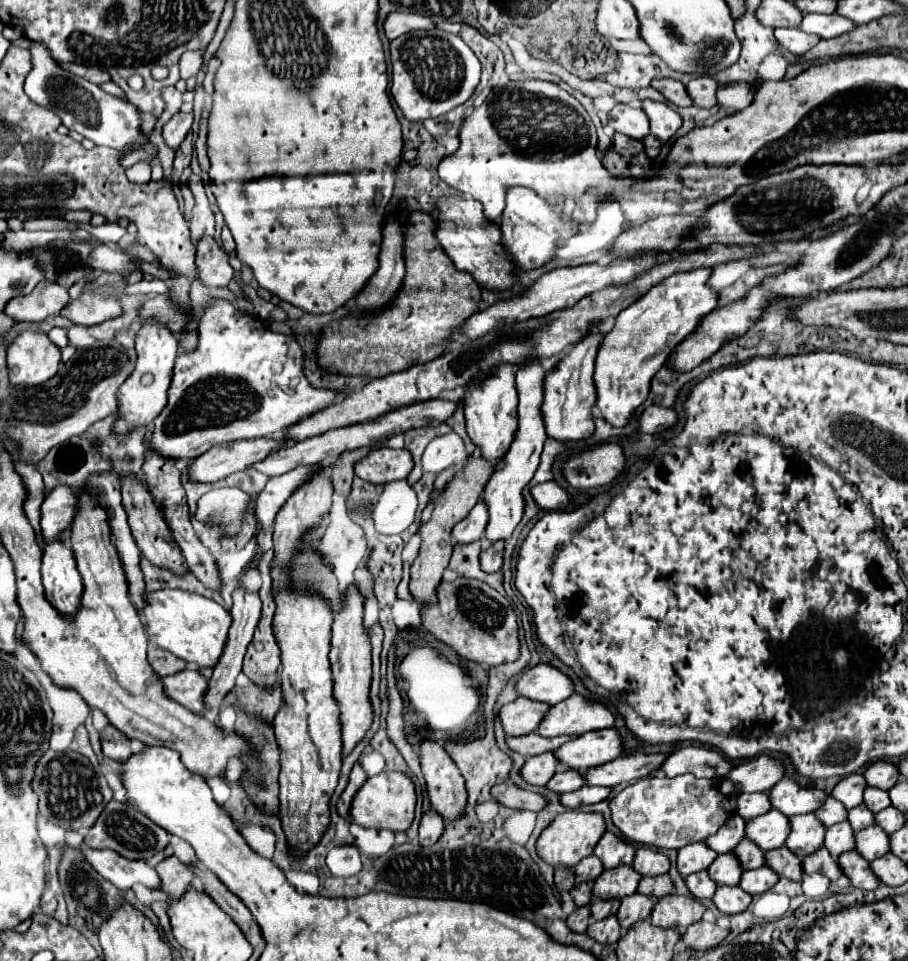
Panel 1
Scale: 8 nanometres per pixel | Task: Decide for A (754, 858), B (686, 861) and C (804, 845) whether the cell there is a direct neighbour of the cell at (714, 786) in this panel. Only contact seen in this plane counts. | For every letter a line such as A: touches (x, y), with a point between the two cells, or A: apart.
A: apart
B: touches (691, 843)
C: apart

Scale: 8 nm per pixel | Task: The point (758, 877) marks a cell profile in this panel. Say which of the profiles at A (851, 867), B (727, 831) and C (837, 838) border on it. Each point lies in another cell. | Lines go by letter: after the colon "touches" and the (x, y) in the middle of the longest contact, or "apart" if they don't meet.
A: apart
B: apart
C: apart

